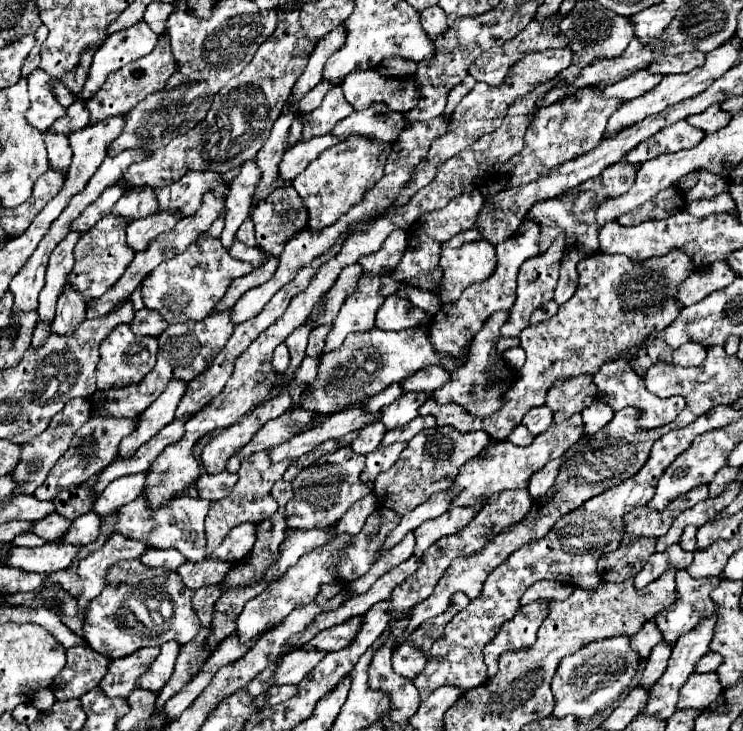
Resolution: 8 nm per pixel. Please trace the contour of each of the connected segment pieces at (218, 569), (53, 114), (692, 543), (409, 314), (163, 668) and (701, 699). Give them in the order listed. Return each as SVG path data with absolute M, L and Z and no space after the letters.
M209 559L203 563L189 563L187 561L181 565L181 569L177 569L177 573L185 581L185 585L195 591L195 589L207 587L207 585L219 583L225 577L225 573L229 571L229 567L231 567L231 563L215 561L215 559Z
M35 69L29 77L29 99L31 107L27 111L27 121L39 131L49 129L55 119L65 115L65 107L59 105L57 97L51 91L51 77L43 69Z
M689 525L685 531L683 531L683 537L681 537L681 547L685 551L695 551L697 549L697 541L695 541L695 533L697 533L697 527Z
M391 293L389 297L385 297L385 303L377 311L375 327L383 331L401 331L407 327L417 327L427 319L429 319L427 311L399 297L399 293Z
M167 641L165 645L161 645L159 657L153 661L153 665L149 667L149 671L137 681L137 687L149 689L149 691L157 693L169 681L169 677L173 673L173 665L175 665L179 647L181 645L177 641Z
M691 673L679 691L677 709L679 711L683 709L703 711L721 695L721 691L723 687L717 681L715 673Z

